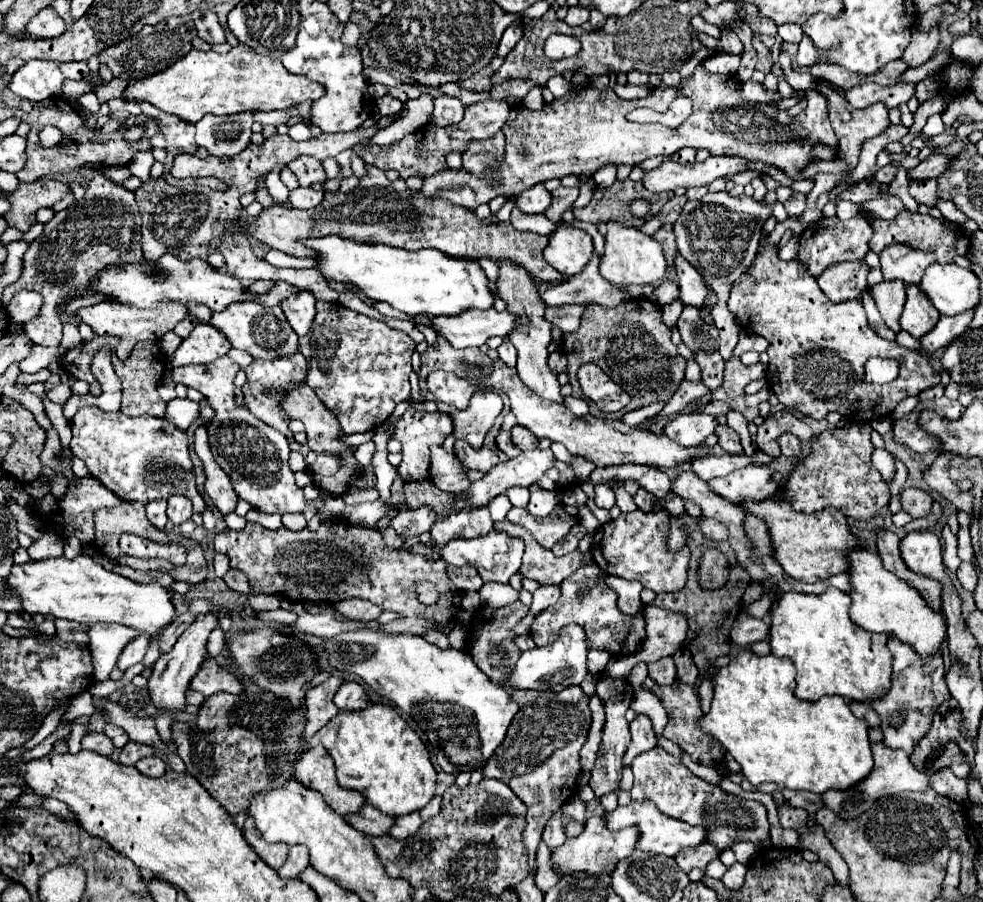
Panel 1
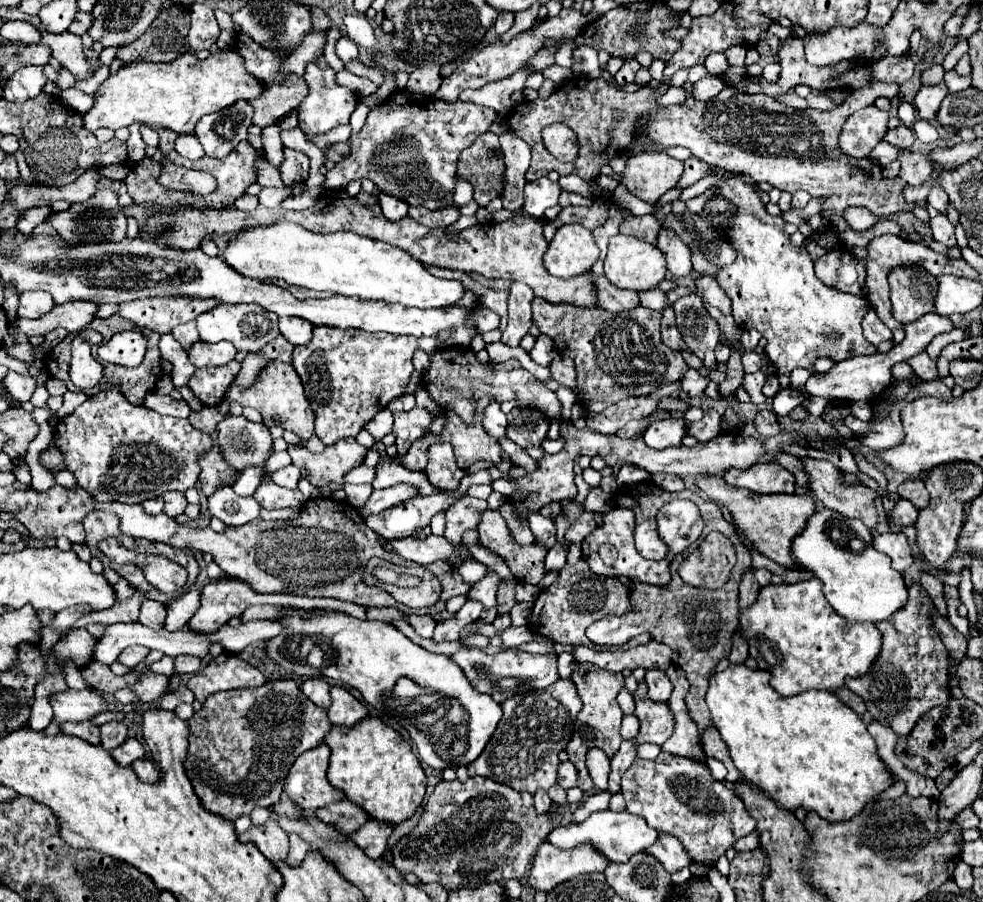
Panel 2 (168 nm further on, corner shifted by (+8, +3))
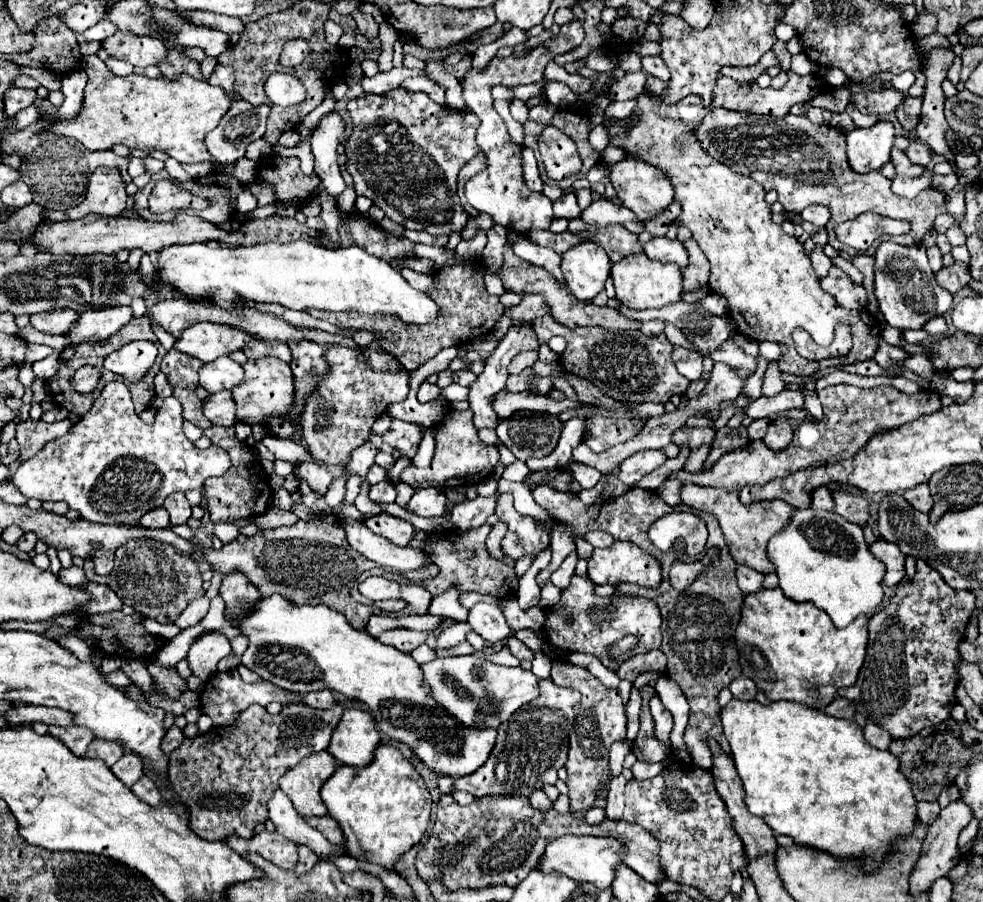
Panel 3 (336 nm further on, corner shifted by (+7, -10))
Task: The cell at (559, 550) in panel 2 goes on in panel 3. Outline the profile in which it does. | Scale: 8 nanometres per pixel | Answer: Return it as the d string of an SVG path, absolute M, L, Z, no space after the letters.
M547 582L543 588L541 588L541 600L539 600L539 608L541 610L547 610L547 608L553 608L559 604L559 598L561 598L561 590L557 586L553 586L551 582Z

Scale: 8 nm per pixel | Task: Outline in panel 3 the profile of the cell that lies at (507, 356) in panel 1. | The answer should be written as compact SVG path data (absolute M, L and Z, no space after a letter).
M523 296L521 304L509 310L509 316L513 322L519 322L519 320L531 322L531 320L537 320L545 314L549 314L549 308L547 308L543 296Z

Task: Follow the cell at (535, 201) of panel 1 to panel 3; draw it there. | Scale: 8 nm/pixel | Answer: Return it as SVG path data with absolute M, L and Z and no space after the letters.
M573 192L563 194L559 200L553 202L553 210L555 210L555 218L579 218L581 216L581 208L577 204L577 198Z

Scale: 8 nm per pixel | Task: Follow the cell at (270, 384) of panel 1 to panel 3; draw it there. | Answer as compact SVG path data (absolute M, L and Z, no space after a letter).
M259 340L247 348L243 348L243 352L247 354L247 358L259 358L259 356L277 356L285 362L291 360L291 350L287 344L283 342L267 342L267 340Z

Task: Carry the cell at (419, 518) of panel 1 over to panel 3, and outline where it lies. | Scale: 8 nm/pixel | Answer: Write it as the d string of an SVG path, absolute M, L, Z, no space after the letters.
M391 514L373 516L373 518L365 520L365 526L371 528L373 532L385 536L387 540L391 540L397 546L407 546L413 536L413 524L409 524L407 520L395 518Z

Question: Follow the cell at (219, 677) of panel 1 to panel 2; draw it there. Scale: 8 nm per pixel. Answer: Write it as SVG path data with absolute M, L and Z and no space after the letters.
M218 655L214 657L200 673L192 675L186 683L186 687L194 693L194 697L204 703L208 695L214 695L218 691L230 691L230 689L242 689L242 687L258 687L264 685L264 675L242 661L236 655Z

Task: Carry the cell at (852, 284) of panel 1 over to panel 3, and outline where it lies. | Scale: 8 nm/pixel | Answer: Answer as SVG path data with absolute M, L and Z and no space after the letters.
M837 266L829 270L829 276L821 280L821 286L837 300L843 308L865 308L867 292L863 286L851 282L851 278Z

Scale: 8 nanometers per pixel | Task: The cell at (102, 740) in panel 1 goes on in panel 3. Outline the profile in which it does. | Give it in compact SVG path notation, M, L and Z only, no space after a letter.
M49 726L49 734L61 740L75 756L83 756L87 746L93 742L93 734L83 726L71 726L71 728Z

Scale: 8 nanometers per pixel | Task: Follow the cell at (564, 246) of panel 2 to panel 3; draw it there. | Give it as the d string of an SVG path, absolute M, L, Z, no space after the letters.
M581 242L563 254L561 270L567 280L567 288L579 300L593 300L609 278L613 262L607 252L595 242Z

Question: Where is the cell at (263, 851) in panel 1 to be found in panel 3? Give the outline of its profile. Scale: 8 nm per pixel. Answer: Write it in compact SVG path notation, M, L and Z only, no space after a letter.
M259 832L251 840L229 836L225 844L241 856L247 856L249 852L257 852L265 860L273 862L283 870L293 870L297 864L297 844L277 832Z

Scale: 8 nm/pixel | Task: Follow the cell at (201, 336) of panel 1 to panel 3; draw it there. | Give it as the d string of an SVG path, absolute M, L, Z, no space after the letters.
M221 356L219 360L205 364L199 370L199 384L211 394L221 390L233 390L241 382L243 382L243 368L229 356Z

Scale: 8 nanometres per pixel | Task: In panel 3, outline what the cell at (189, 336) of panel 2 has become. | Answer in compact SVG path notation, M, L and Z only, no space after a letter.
M169 350L161 360L161 372L167 374L169 384L173 386L173 396L183 406L183 420L199 426L209 428L211 422L203 416L201 400L195 394L197 388L197 370L203 364L199 360L193 360L187 354L181 354L177 350Z

